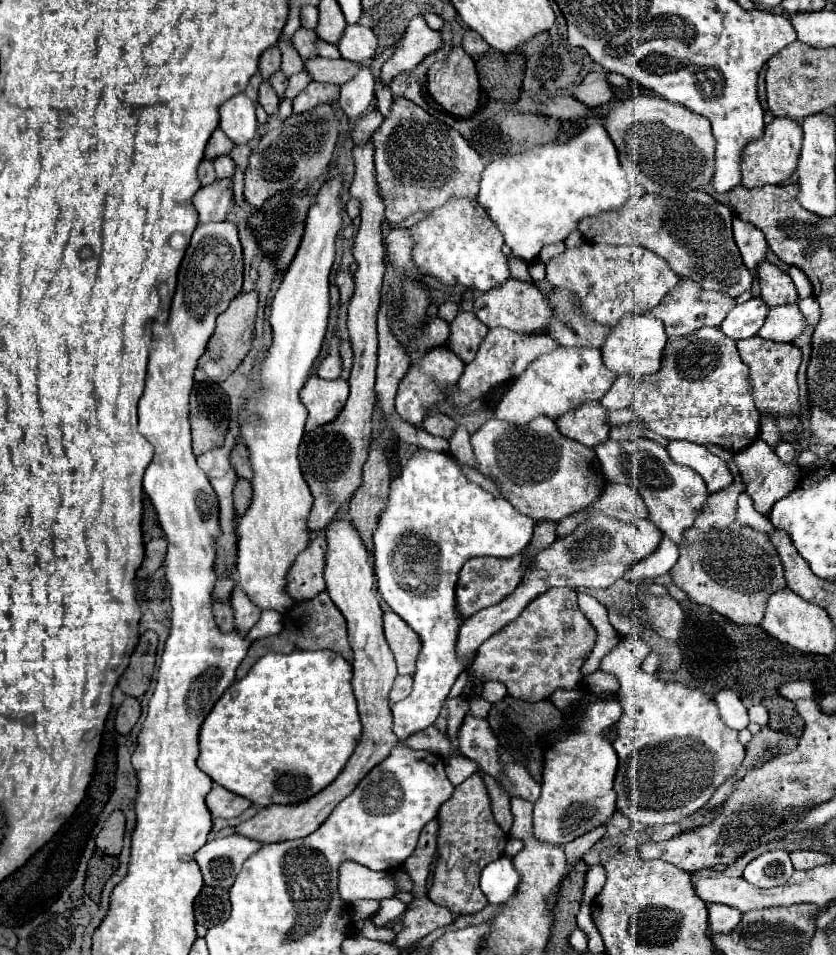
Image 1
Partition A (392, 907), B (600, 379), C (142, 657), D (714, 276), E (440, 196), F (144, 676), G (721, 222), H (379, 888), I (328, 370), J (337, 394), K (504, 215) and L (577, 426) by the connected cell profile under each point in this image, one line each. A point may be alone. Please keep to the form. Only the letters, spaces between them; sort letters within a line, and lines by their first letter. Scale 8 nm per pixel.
A
B
C F
D G
E
H
I
J
K
L

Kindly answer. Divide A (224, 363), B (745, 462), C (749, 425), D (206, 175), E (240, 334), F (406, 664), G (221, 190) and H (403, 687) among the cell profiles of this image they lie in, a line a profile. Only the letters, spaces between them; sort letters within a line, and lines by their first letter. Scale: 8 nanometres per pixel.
A E
B
C
D
F
G
H

